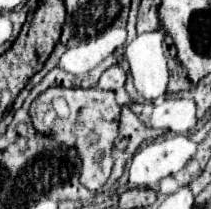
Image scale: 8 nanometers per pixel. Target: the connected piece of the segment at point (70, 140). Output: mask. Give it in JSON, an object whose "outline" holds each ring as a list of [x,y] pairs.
{"outline":[[[51,87],[41,93],[31,103],[31,123],[39,133],[51,135],[55,141],[75,147],[83,161],[81,165],[81,183],[97,191],[111,173],[111,147],[117,137],[121,107],[115,101],[113,91],[103,89],[65,89],[65,87]]]}

